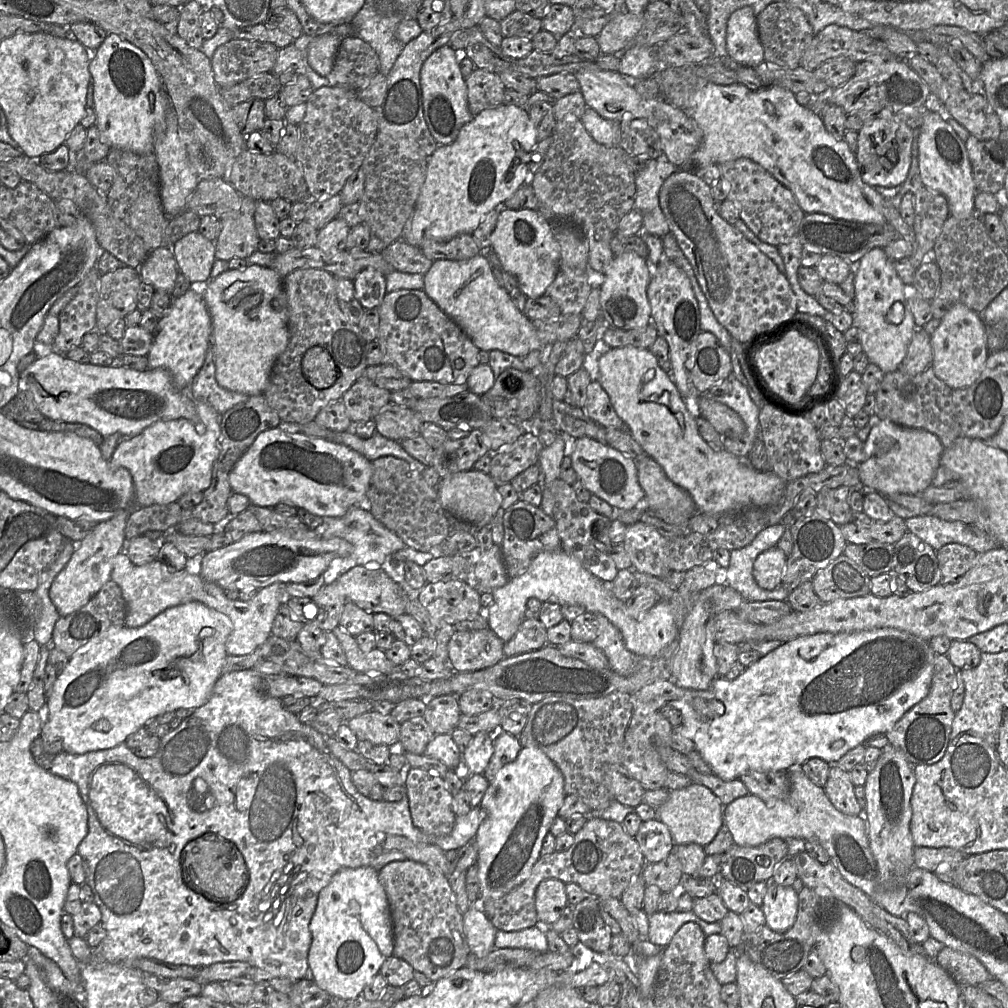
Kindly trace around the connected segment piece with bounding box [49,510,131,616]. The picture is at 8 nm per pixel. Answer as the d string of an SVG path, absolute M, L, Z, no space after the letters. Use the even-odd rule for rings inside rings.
M122 510L97 526L79 543L67 565L53 580L49 595L60 616L67 616L86 605L111 580L115 557L126 551L125 526L131 510Z

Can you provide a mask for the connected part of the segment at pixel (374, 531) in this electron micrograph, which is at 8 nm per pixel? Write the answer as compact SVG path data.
M353 506L342 517L324 517L321 526L312 530L324 539L338 537L352 544L352 553L343 560L343 572L355 565L381 568L388 555L406 547L403 540L375 519L365 506Z

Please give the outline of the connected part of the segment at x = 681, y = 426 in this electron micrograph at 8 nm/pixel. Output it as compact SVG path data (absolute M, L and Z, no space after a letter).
M625 346L610 348L598 361L598 381L607 392L611 404L622 419L624 427L655 460L667 477L692 497L697 511L707 514L740 513L753 507L768 507L780 500L786 481L773 471L758 471L746 458L739 458L723 449L712 448L699 434L693 408L685 402L669 375L661 369L656 357L647 348Z

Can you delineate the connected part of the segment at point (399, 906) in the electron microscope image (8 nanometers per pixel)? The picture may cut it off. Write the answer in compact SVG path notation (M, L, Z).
M410 859L393 861L379 871L389 903L393 928L393 955L435 983L466 964L469 946L448 876L439 868Z

